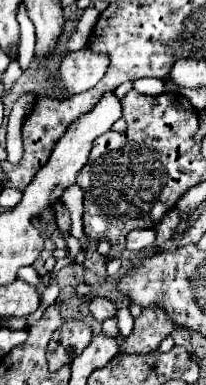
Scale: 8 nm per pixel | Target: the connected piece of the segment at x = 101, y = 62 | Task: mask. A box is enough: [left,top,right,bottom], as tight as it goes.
[61,47,107,93]

